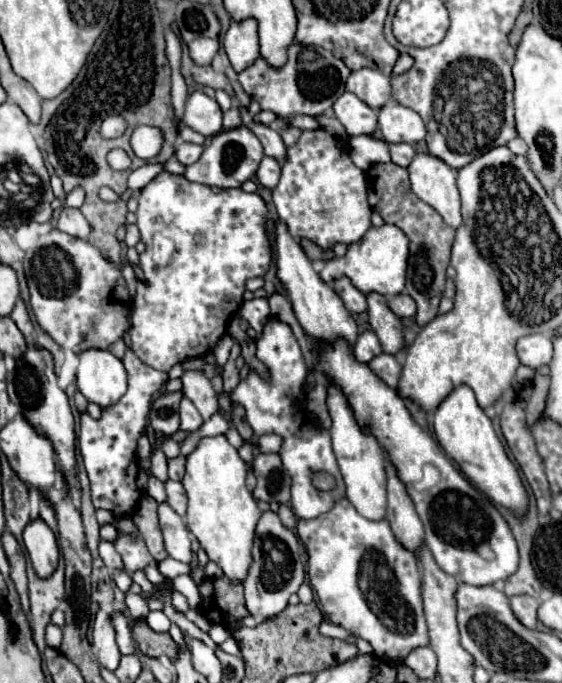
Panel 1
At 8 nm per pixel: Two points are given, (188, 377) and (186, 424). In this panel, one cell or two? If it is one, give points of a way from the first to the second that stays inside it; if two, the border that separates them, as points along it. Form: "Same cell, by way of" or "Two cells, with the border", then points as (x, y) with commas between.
Two cells, with the border (184, 395), (197, 407), (204, 421)

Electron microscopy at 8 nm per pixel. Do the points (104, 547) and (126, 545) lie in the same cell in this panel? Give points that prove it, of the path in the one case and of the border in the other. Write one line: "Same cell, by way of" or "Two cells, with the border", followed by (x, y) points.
Two cells, with the border (114, 542), (117, 552), (119, 552), (120, 557), (123, 559), (124, 570)

